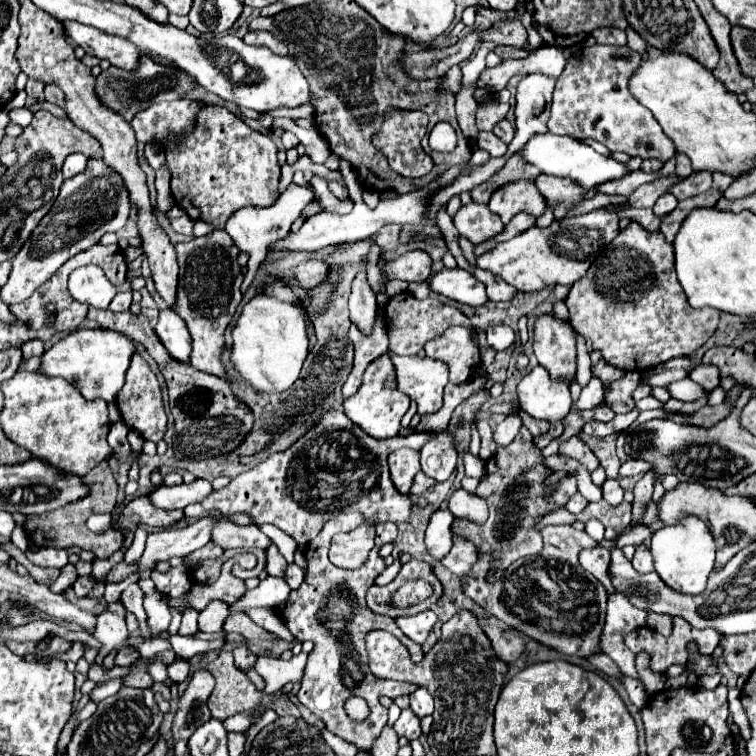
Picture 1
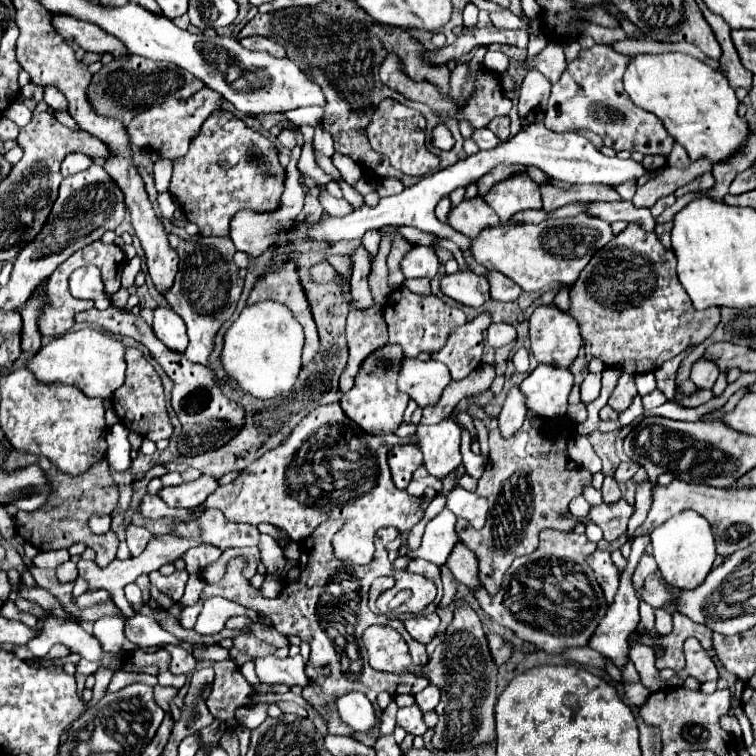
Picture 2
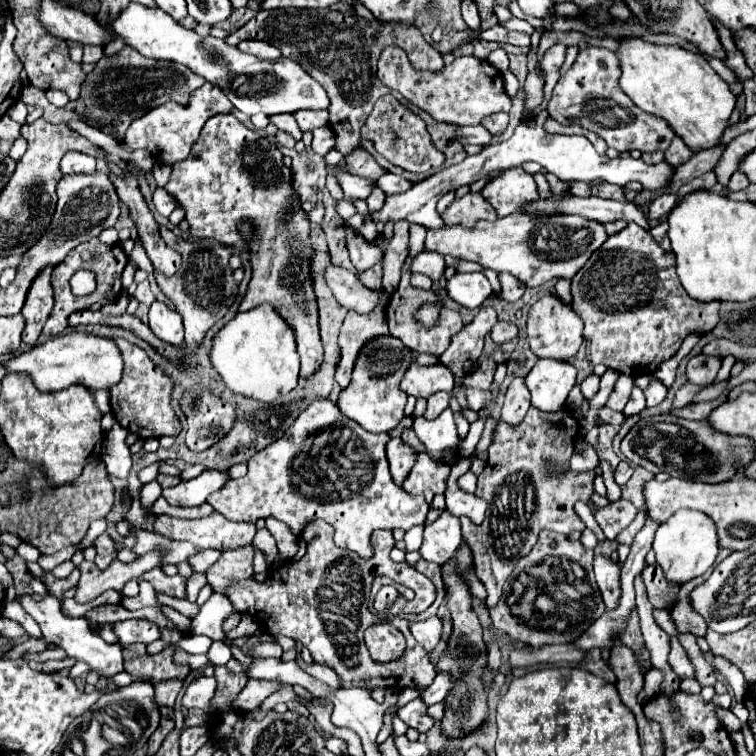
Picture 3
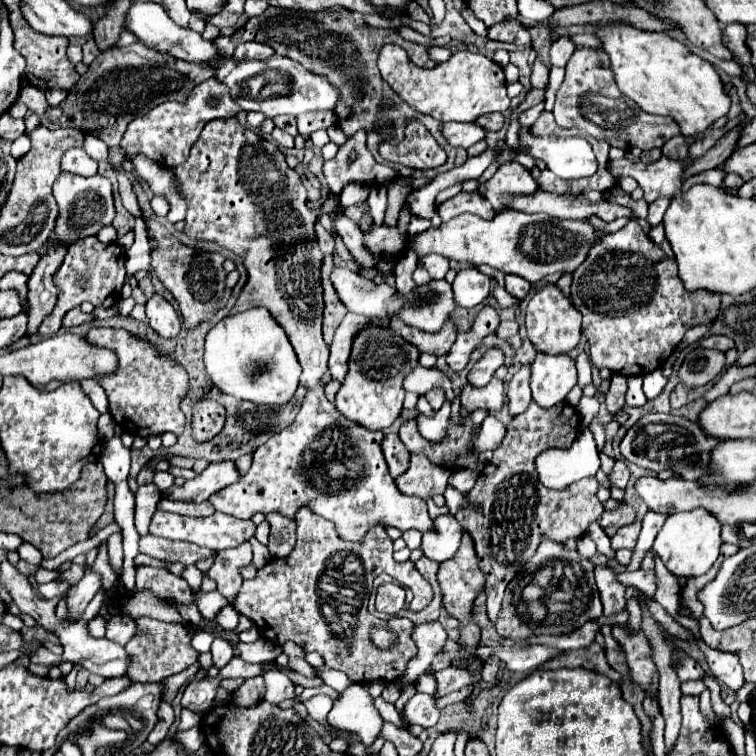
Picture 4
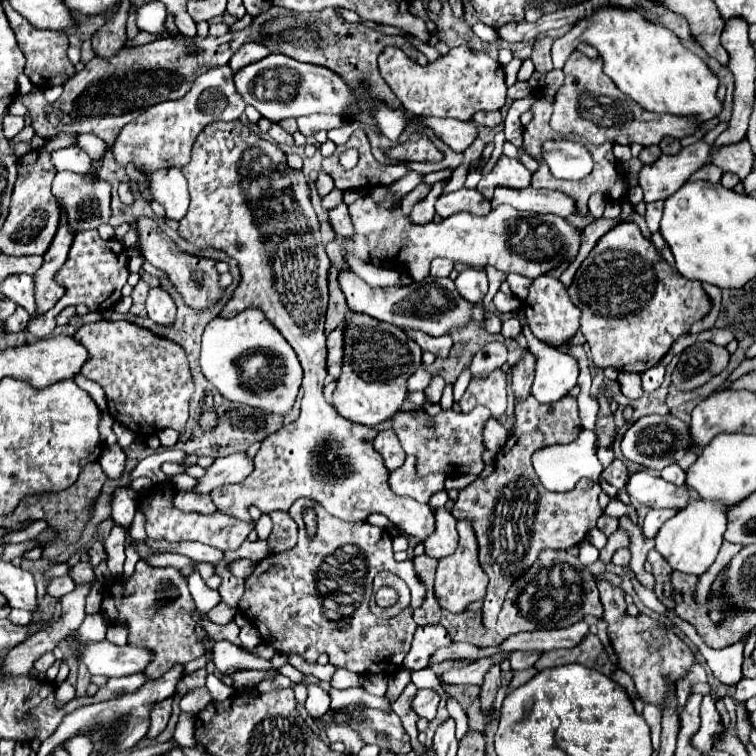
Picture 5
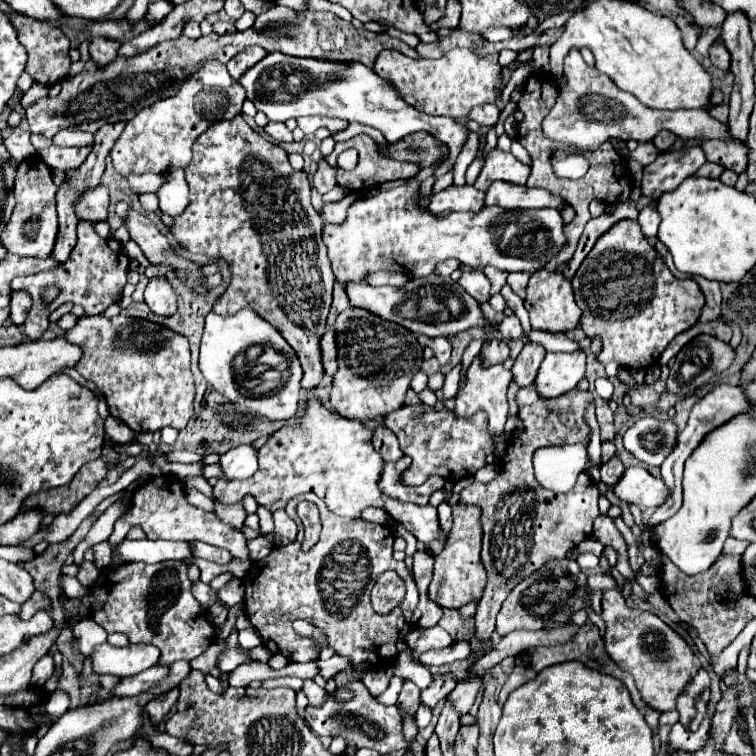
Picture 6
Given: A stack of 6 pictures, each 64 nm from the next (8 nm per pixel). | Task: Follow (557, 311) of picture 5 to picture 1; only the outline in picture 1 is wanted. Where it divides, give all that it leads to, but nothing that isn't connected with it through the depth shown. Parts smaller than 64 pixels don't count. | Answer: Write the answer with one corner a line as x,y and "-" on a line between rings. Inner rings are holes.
540,314
534,322
534,354
552,378
572,380
576,374
576,332
568,320

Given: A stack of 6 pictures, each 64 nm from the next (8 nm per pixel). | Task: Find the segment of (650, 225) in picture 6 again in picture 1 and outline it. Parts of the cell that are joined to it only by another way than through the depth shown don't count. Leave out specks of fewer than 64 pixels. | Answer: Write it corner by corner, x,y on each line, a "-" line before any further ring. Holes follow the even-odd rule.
668,192
668,194
664,194
656,204
654,204
654,214
656,216
664,216
664,214
668,214
668,212
672,212
674,208
678,206
678,200

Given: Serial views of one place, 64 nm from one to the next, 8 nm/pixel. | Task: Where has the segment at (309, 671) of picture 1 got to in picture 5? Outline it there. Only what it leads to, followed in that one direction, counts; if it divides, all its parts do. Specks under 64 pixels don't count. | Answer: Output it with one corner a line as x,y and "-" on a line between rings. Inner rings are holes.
298,498
290,506
290,516
298,525
298,541
294,548
278,554
266,556
262,562
256,564
256,570
250,578
246,578
246,592
242,602
238,604
238,610
260,630
260,636
266,644
274,646
276,650
284,654
300,654
306,662
314,664
318,654
326,652
330,656
330,662
338,668
348,668
356,674
388,674
402,666
412,636
416,632
416,622
412,620
412,612
418,604
422,604
426,590
424,584
418,580
414,566
406,562
396,562
392,556
392,536
368,522
350,524
346,520
338,520
336,516
330,516
318,502
310,502
306,498
-
306,506
312,506
318,514
318,532
312,540
306,536
306,527
303,521
302,510
-
390,570
398,574
412,592
412,602
404,610
404,614
398,614
392,620
380,620
370,612
370,588
372,580
378,572

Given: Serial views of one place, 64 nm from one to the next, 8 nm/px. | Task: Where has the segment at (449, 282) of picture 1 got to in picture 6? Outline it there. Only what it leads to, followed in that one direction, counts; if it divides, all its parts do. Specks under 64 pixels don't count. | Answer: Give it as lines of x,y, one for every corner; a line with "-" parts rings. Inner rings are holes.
472,270
472,272
464,272
458,280
458,284
470,294
474,296
480,304
490,300
490,280
484,276
482,270

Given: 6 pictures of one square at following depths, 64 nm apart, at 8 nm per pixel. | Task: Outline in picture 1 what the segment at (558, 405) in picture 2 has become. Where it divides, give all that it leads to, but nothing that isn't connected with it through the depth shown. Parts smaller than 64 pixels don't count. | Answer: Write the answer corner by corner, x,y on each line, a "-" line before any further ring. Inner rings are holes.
536,366
520,380
518,400
524,412
546,422
566,418
572,408
570,384
566,380
554,380
542,366

